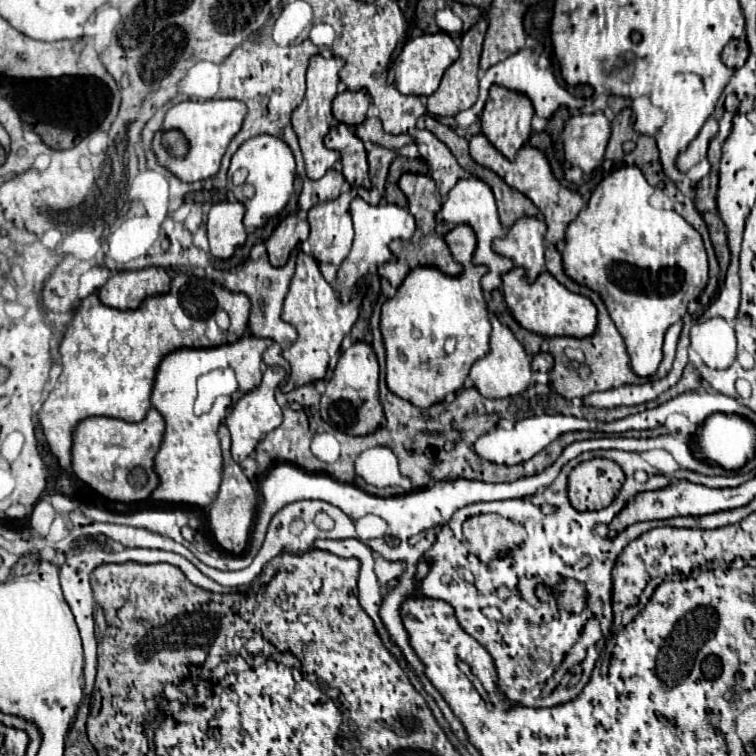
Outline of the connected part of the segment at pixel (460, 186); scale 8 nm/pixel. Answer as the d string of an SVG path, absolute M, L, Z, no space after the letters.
M469 177L465 181L459 181L451 191L449 191L449 199L447 203L443 203L441 211L439 211L439 223L437 223L437 233L439 235L445 235L449 233L451 229L455 229L457 225L469 225L473 227L475 235L477 235L477 249L475 249L475 255L473 255L473 263L475 265L485 265L489 267L489 273L481 279L481 287L485 293L491 293L495 291L497 287L501 287L501 275L509 273L515 265L513 261L509 261L507 257L501 257L497 253L493 253L491 249L491 241L495 237L503 237L505 231L499 223L499 215L497 215L497 205L495 205L495 197L493 197L493 191L489 189L487 183L475 179L475 177Z

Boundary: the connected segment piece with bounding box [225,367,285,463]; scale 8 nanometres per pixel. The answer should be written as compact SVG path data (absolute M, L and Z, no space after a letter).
M267 367L265 373L263 373L263 381L259 387L255 387L253 391L245 393L237 405L231 409L231 413L227 415L225 419L225 425L229 427L231 431L231 439L233 439L233 445L231 445L231 453L233 453L233 459L237 463L241 463L249 453L253 453L253 449L257 447L257 443L273 429L277 429L281 425L281 407L277 405L275 401L275 389L277 385L285 379L285 371L281 367Z

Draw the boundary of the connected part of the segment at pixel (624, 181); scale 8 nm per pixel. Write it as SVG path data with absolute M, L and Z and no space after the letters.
M621 167L607 175L591 193L589 205L567 227L563 247L563 269L575 283L599 293L605 307L621 333L631 369L639 377L653 377L663 359L663 337L669 325L683 319L691 301L695 301L707 285L707 253L701 235L673 209L655 209L649 197L655 193L639 167Z

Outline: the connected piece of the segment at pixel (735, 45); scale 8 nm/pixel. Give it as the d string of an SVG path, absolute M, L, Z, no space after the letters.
M733 39L733 41L729 41L729 43L725 45L725 49L723 49L723 53L721 53L721 59L723 59L723 63L725 63L729 69L739 69L739 67L745 63L747 55L749 55L747 43L741 41L741 39Z

